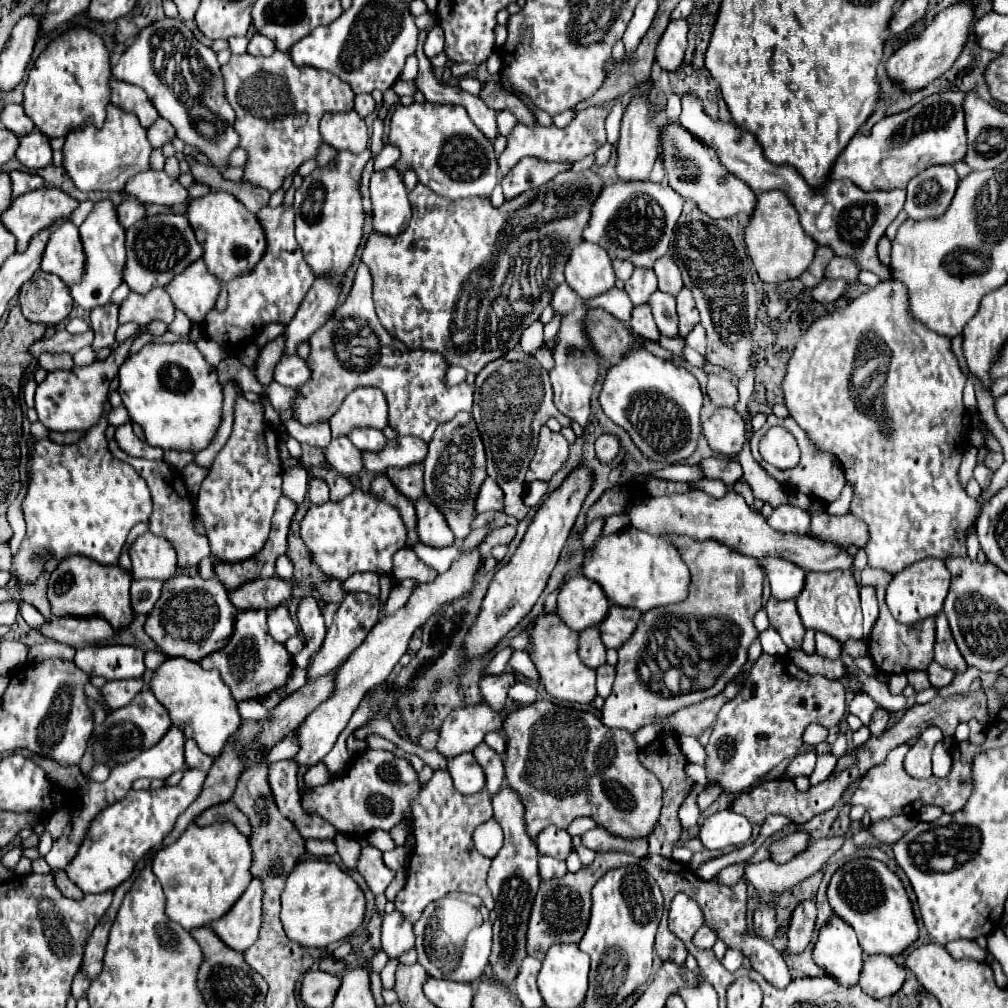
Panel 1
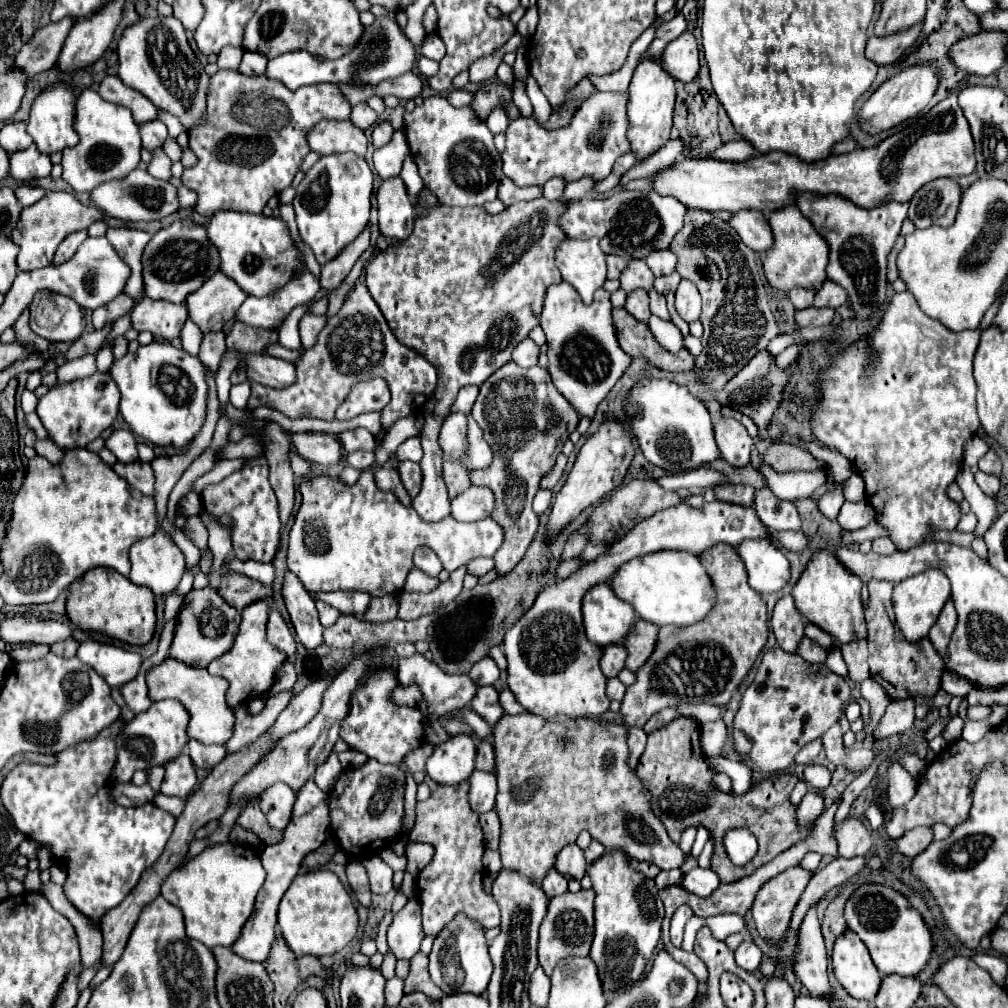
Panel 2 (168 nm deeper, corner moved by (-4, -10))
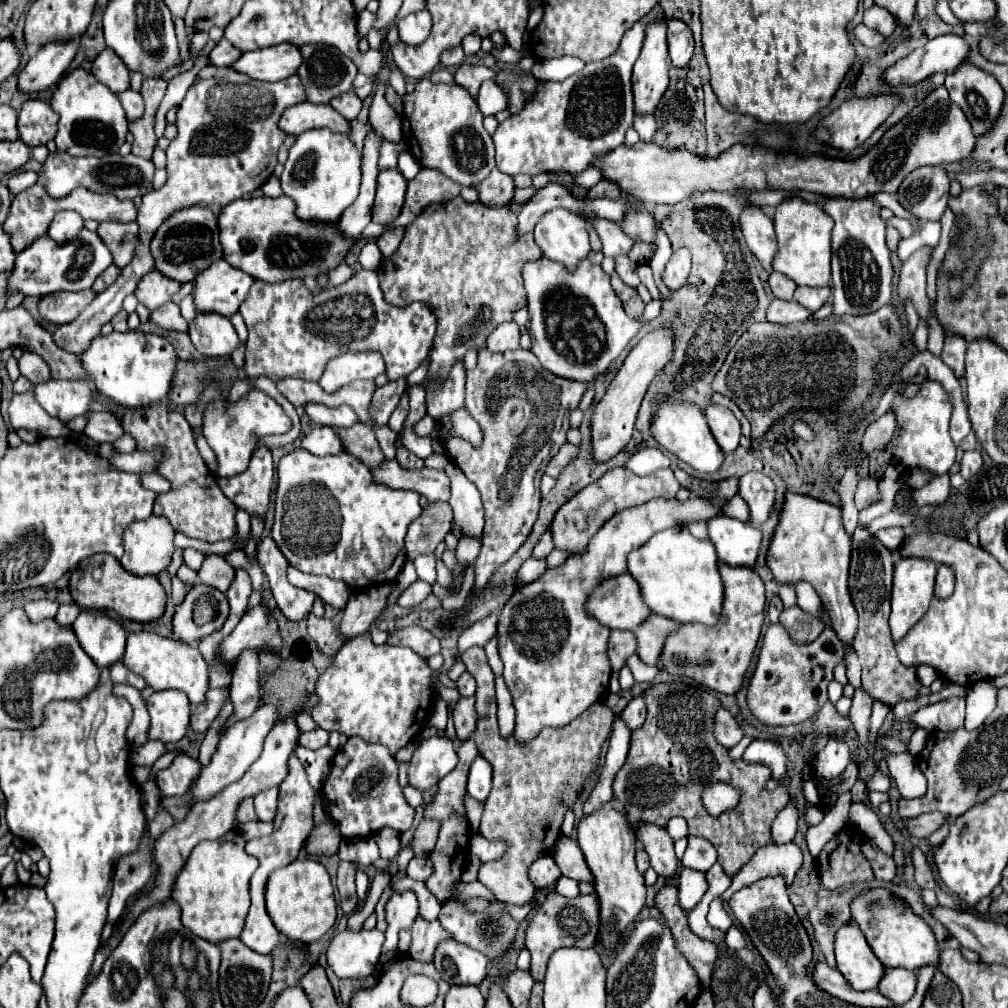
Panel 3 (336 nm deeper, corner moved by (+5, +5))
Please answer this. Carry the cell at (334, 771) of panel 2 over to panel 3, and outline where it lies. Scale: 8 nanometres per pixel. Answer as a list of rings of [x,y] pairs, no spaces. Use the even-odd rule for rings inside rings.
[[[313,729],[313,731],[305,731],[299,735],[299,745],[307,747],[307,749],[319,749],[323,745],[327,745],[327,739],[329,739],[329,733],[323,731],[323,729]]]

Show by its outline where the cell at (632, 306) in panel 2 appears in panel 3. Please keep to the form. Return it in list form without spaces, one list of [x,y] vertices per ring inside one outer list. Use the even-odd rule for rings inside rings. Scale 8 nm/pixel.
[[[627,255],[617,257],[617,259],[615,259],[615,263],[617,263],[615,271],[619,273],[619,277],[623,279],[623,283],[625,283],[625,285],[629,285],[629,287],[637,287],[637,285],[641,283],[641,281],[639,281],[639,277],[637,277],[637,263],[633,263]]]

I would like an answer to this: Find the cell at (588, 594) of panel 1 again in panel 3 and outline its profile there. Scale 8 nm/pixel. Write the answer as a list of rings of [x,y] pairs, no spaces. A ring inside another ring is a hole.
[[[621,573],[597,585],[587,601],[587,611],[605,627],[621,631],[635,631],[651,615],[631,573]]]

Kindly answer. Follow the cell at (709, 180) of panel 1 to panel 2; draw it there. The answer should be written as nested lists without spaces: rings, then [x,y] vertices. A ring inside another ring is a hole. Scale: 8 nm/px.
[[[756,210],[734,212],[728,224],[738,232],[742,242],[752,250],[766,252],[772,246],[772,232],[762,212]]]

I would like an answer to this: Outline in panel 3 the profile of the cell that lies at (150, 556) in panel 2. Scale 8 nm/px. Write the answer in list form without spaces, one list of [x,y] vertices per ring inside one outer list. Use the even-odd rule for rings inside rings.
[[[151,515],[143,521],[133,521],[123,531],[125,555],[121,565],[135,575],[157,575],[167,569],[173,547],[173,529],[165,517]]]

